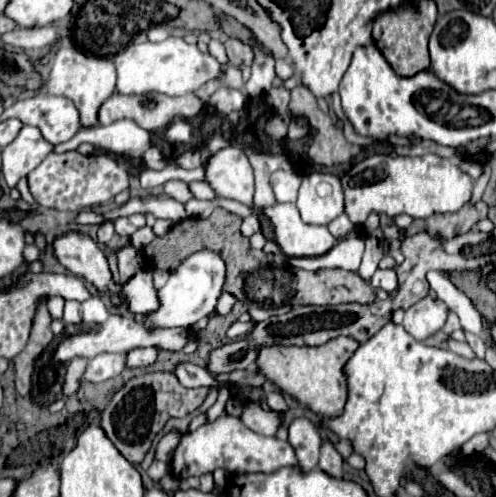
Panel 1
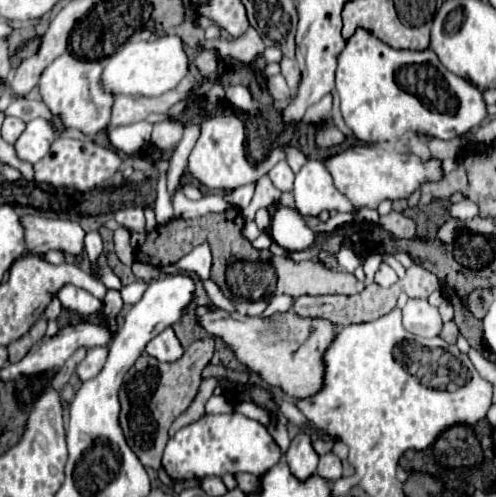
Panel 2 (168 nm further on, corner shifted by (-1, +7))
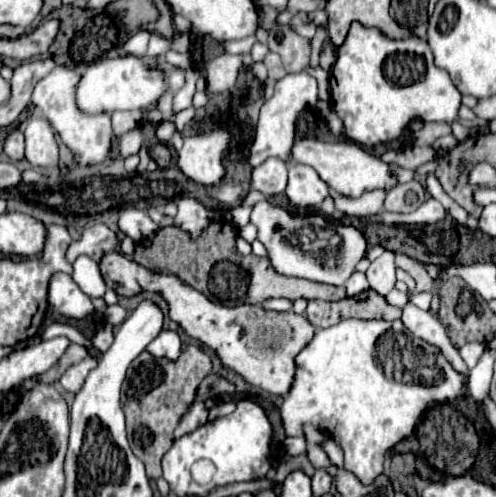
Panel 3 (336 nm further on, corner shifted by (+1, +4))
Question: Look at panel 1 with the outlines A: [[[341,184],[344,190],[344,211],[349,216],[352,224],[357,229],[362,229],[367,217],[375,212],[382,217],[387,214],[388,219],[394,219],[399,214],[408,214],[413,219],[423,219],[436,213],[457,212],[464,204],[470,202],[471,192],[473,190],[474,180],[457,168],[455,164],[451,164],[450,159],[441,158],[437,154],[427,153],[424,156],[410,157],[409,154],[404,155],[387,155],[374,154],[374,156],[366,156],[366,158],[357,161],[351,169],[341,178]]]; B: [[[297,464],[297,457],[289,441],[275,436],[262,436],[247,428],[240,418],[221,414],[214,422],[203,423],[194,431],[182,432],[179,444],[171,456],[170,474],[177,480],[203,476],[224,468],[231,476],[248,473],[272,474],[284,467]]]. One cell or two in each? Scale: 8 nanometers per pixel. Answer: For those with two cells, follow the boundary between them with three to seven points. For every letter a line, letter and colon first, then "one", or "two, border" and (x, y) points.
A: one
B: one

